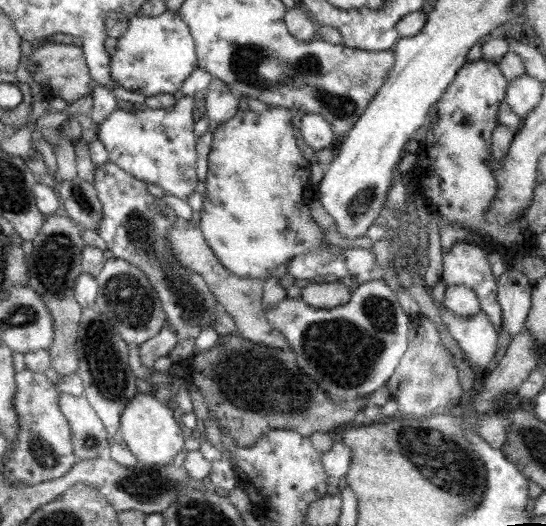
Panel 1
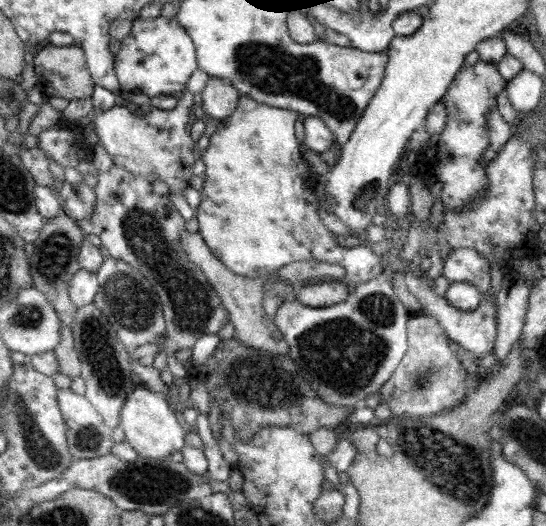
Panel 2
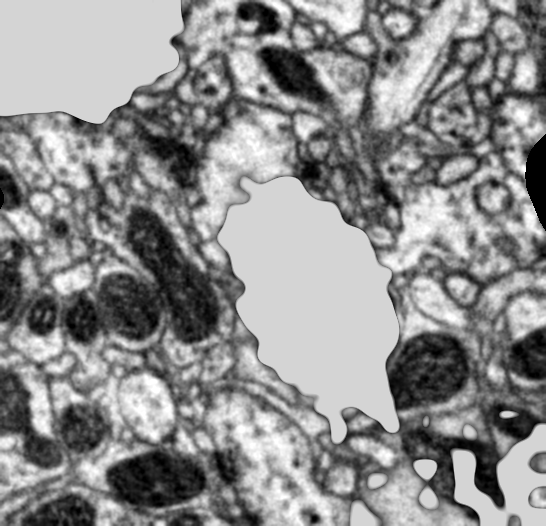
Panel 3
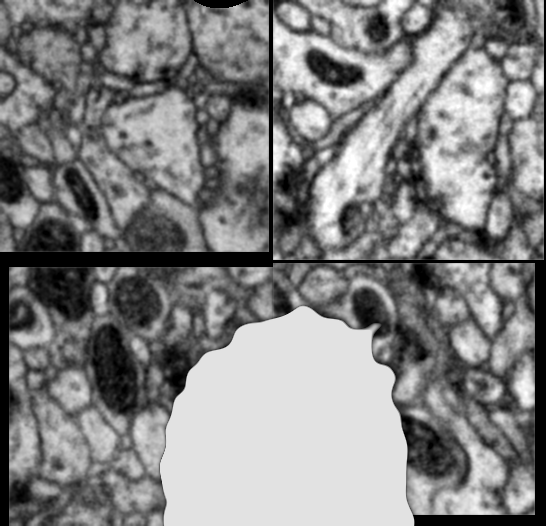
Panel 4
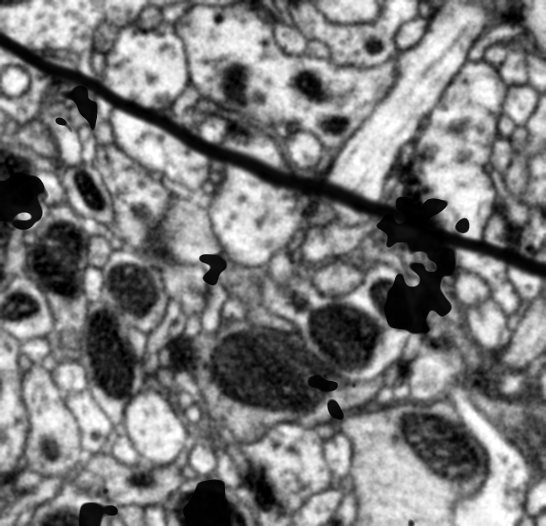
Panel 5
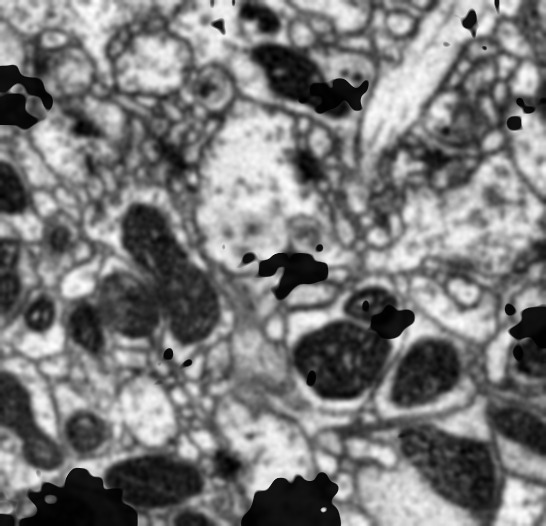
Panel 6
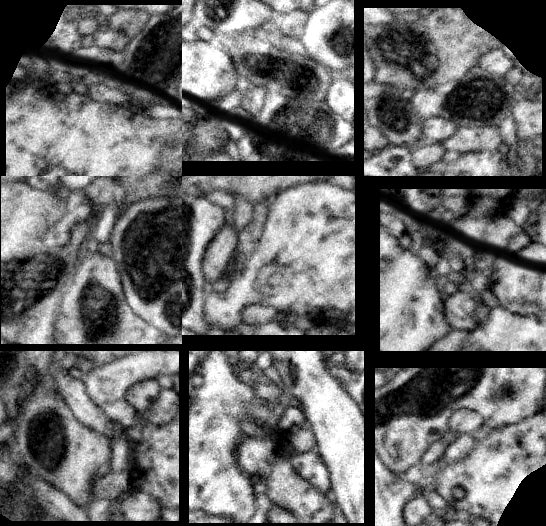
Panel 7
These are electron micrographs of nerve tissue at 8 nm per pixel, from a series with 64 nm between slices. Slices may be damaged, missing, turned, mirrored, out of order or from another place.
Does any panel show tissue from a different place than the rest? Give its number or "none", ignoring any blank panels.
none

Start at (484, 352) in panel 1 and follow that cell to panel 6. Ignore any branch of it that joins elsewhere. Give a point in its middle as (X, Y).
(479, 324)

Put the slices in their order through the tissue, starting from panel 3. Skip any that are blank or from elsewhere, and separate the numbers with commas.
3, 6, 7, 2, 1, 5, 4

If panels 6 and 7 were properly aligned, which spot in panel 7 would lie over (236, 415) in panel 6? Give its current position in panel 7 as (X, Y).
(177, 137)

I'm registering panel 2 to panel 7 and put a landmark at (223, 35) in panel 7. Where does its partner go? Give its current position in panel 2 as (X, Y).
(108, 416)

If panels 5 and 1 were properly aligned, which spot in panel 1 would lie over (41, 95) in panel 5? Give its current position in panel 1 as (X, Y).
(35, 109)

